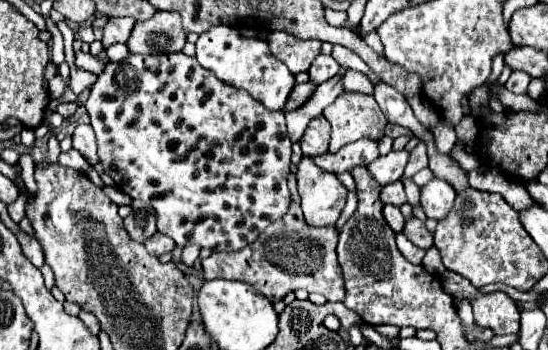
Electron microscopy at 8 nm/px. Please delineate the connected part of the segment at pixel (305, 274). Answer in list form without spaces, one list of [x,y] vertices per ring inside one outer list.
[[[295,173],[287,175],[287,185],[291,191],[291,205],[289,211],[275,223],[271,223],[251,245],[239,251],[217,251],[211,257],[203,259],[203,273],[205,279],[233,279],[233,281],[247,281],[251,283],[261,295],[269,301],[281,301],[287,293],[297,289],[307,289],[309,293],[321,293],[327,301],[343,301],[345,299],[345,285],[343,273],[337,261],[337,227],[311,227],[305,223],[299,193],[295,189]]]

